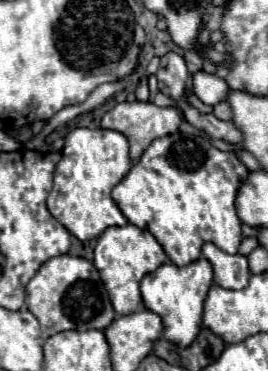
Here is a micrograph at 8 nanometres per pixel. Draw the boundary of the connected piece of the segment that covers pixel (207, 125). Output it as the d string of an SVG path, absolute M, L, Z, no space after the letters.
M158 90L153 103L157 106L174 106L183 107L183 113L185 113L185 119L197 127L197 129L203 129L209 137L213 139L223 139L231 145L241 145L243 143L243 137L241 137L241 131L233 125L233 121L221 121L217 119L213 113L209 115L201 115L195 107L191 107L187 101L173 101L171 98L163 95L161 91Z

